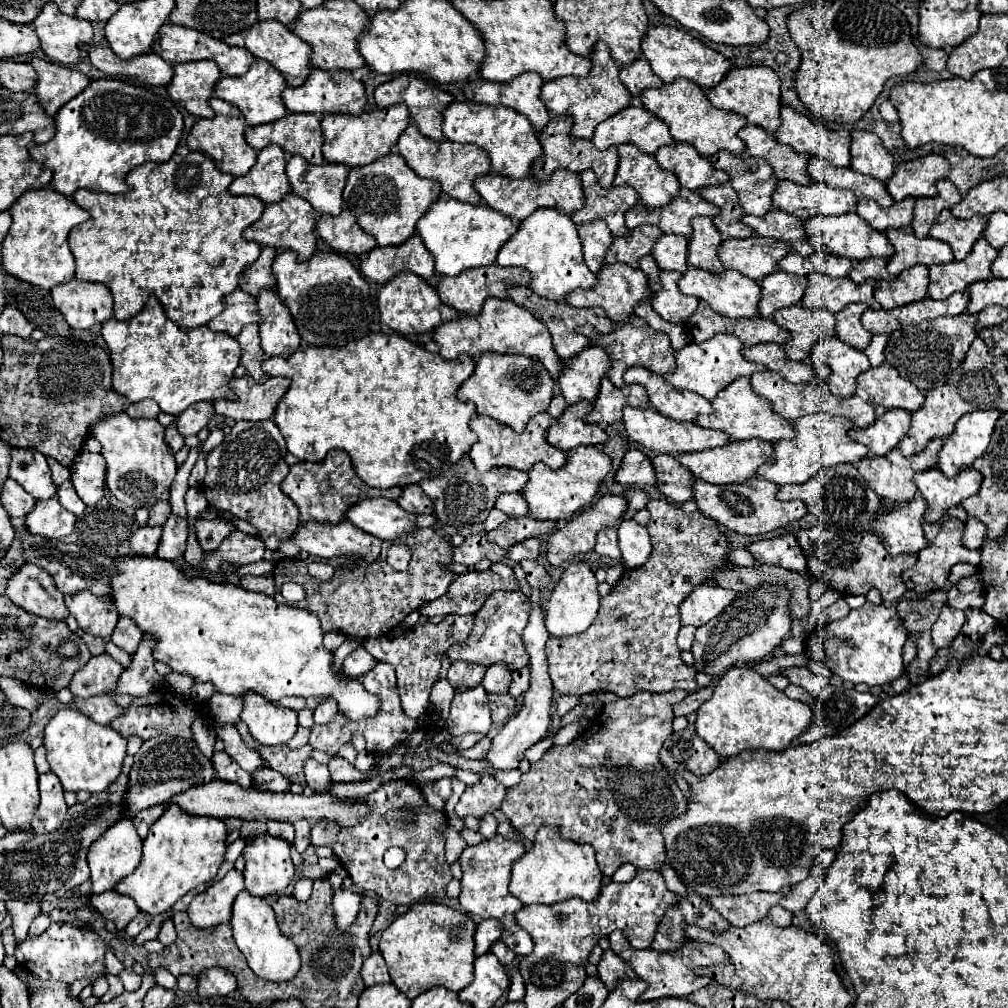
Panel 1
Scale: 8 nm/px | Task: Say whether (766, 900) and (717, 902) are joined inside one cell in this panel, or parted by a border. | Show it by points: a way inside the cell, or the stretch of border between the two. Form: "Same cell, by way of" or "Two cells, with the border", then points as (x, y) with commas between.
Same cell, by way of (759, 915), (721, 903)

